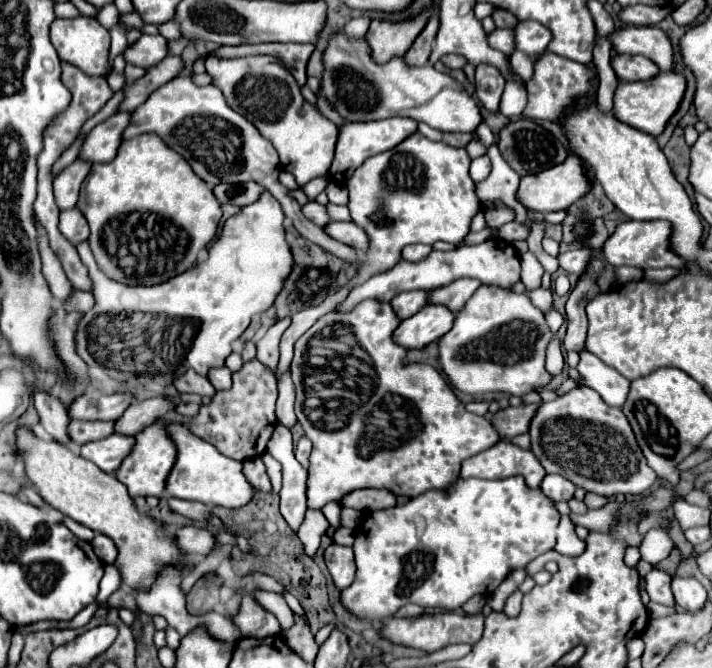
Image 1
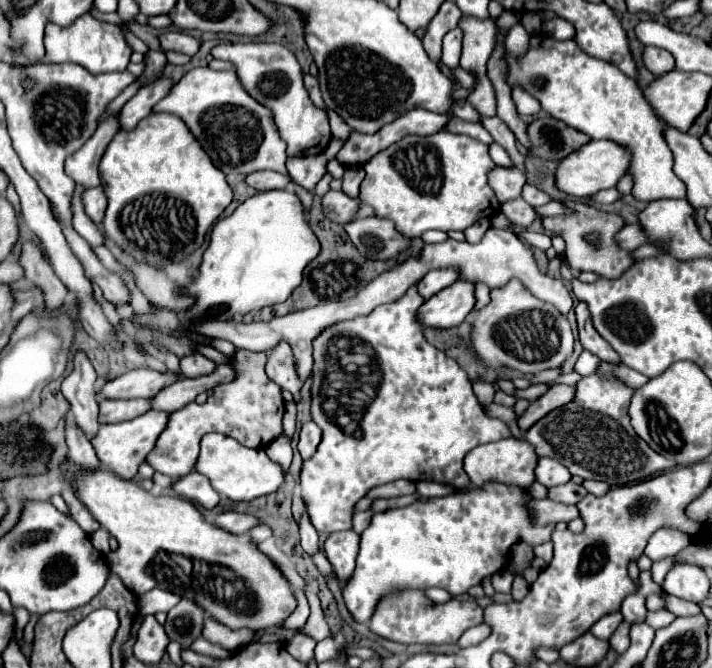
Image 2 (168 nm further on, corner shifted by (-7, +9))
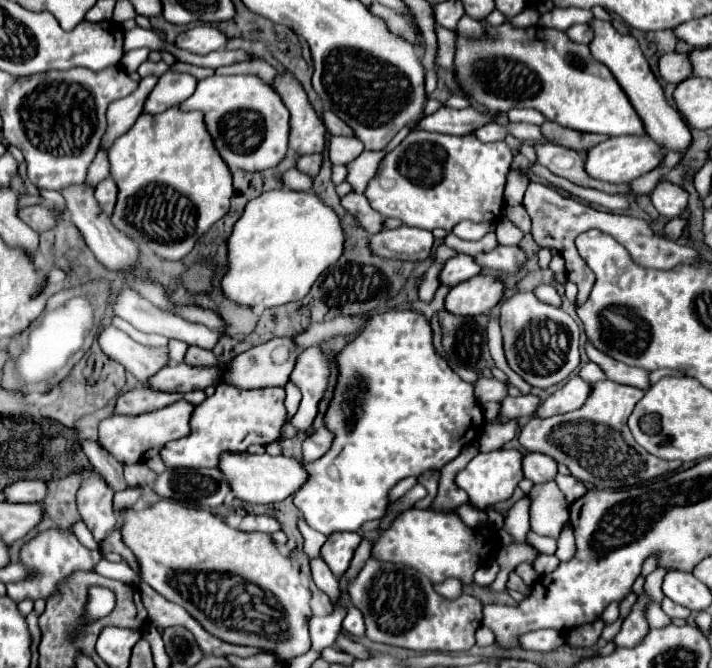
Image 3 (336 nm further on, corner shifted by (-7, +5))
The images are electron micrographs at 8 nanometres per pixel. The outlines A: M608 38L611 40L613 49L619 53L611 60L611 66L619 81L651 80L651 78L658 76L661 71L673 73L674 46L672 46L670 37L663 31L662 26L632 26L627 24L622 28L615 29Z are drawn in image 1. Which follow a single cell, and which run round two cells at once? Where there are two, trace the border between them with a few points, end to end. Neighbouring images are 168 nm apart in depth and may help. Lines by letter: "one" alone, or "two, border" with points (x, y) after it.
A: two, border (619, 54), (644, 55), (660, 71)

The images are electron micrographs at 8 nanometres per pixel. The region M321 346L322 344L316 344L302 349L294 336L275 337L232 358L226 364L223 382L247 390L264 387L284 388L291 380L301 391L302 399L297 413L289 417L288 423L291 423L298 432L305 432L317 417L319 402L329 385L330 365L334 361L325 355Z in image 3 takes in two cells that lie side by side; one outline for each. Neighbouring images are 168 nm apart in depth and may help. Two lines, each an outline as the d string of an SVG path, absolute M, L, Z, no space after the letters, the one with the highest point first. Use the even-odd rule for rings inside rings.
M294 336L275 337L232 358L226 364L223 382L245 390L264 387L284 388L290 381L291 372L302 350Z
M322 344L311 345L299 352L291 372L290 380L301 391L302 399L297 413L289 417L288 423L299 432L313 425L319 411L319 402L329 385L330 365L333 358L327 357Z

